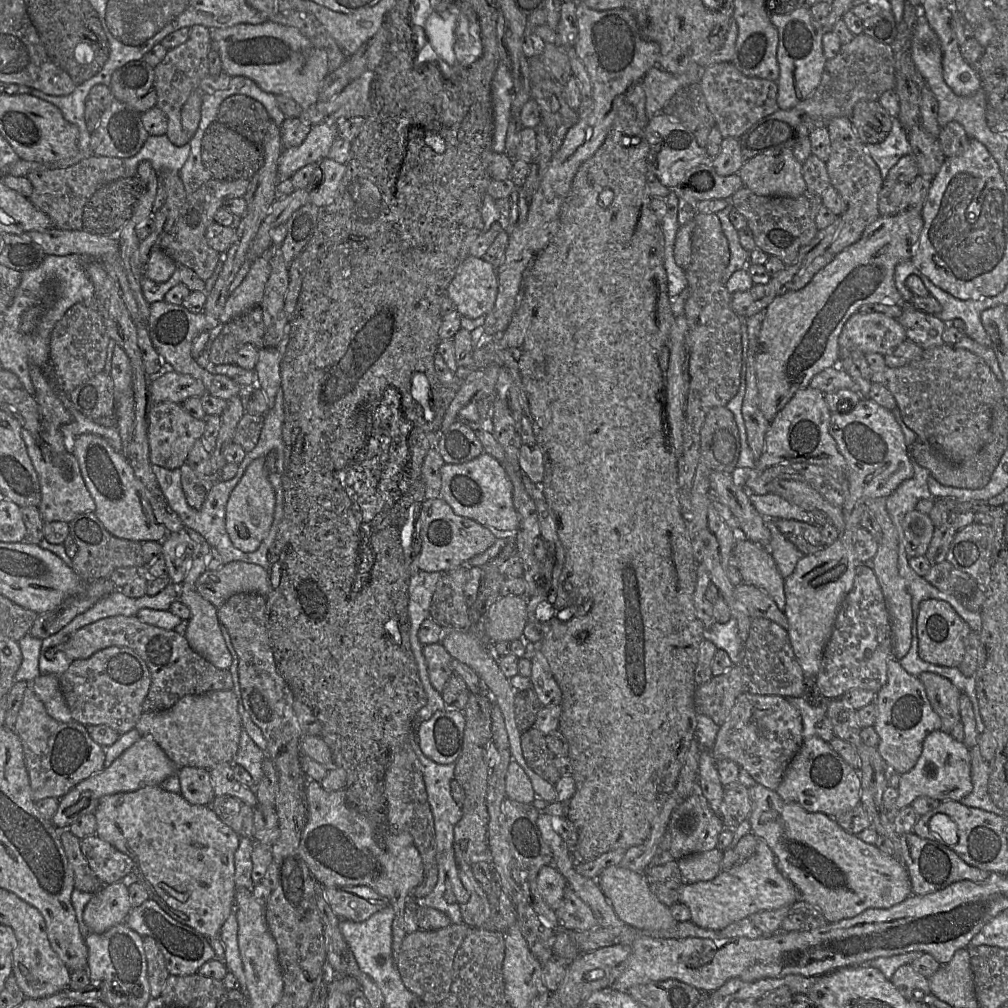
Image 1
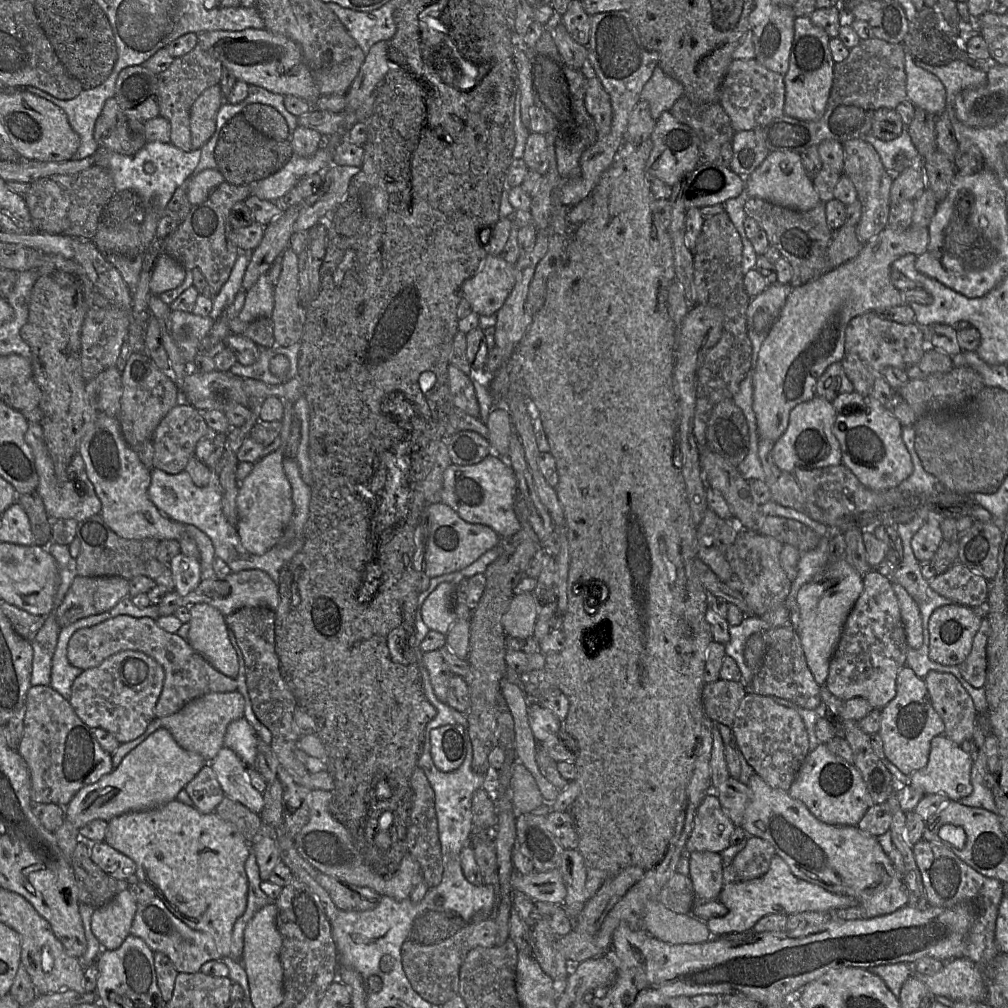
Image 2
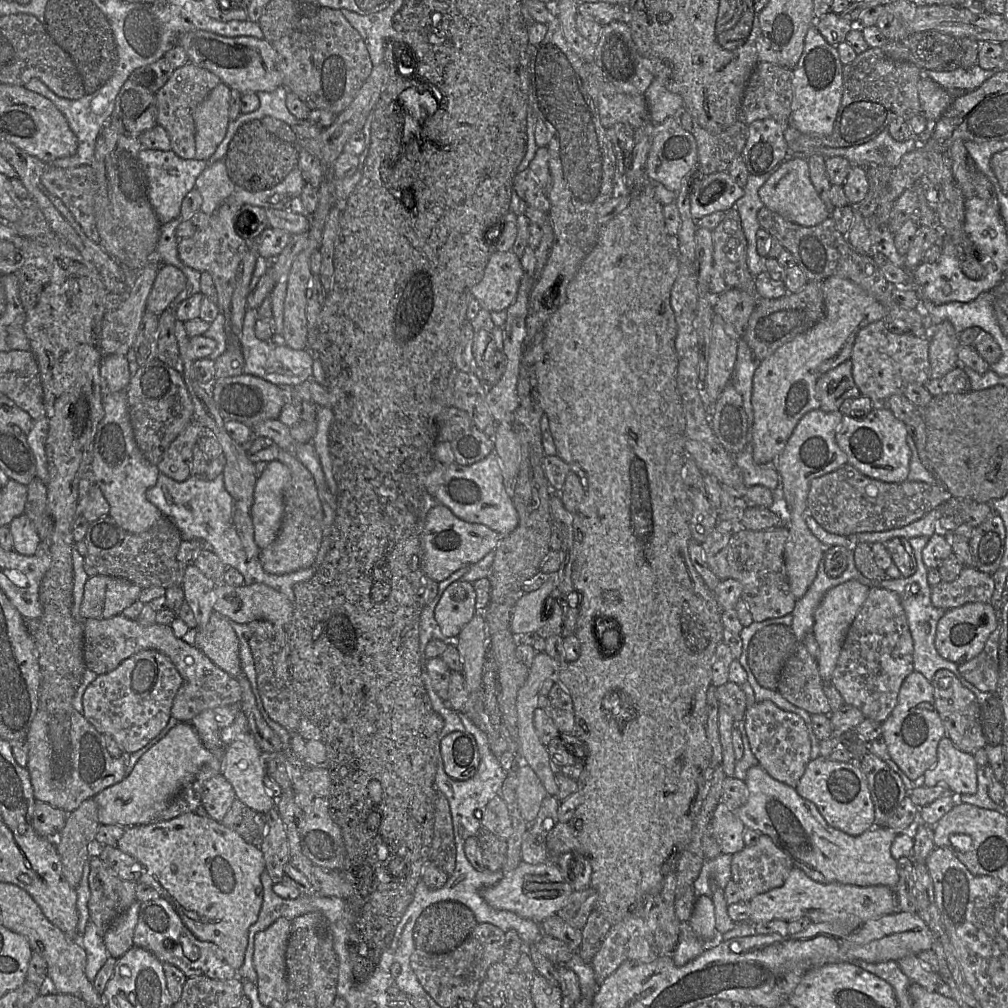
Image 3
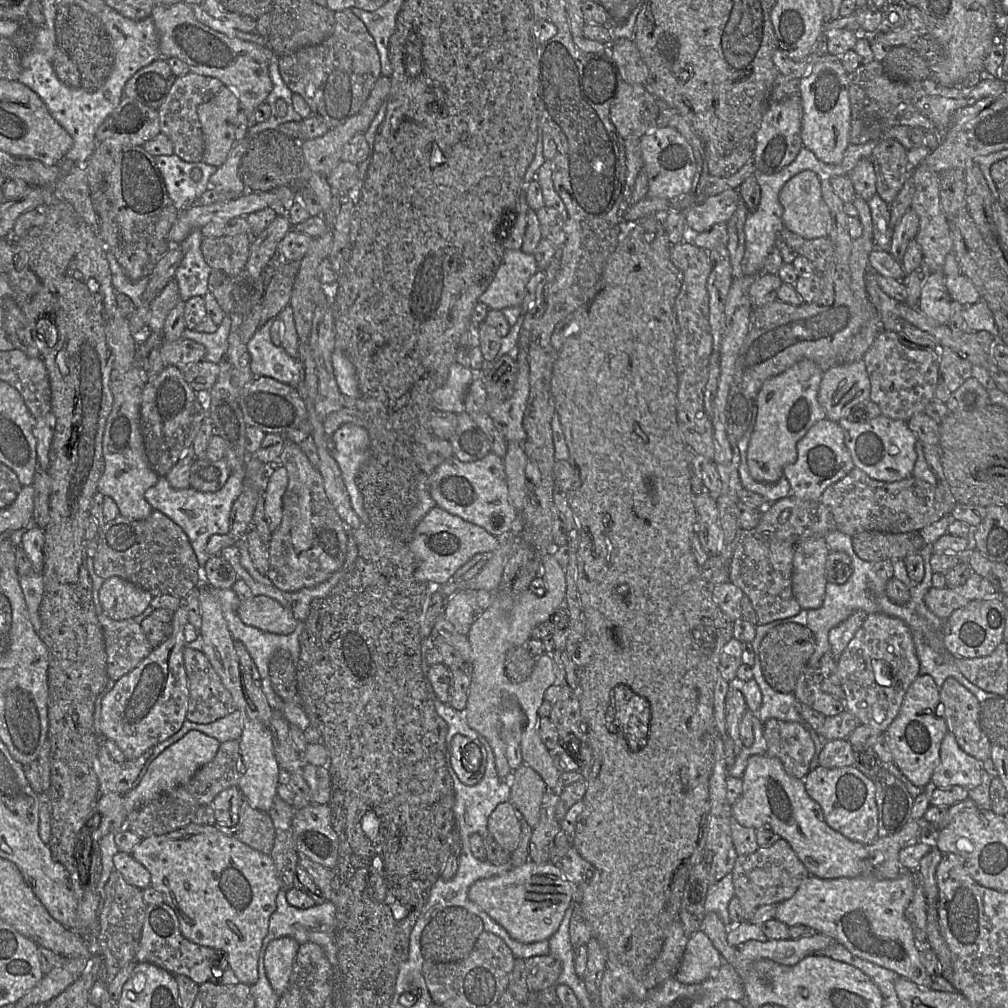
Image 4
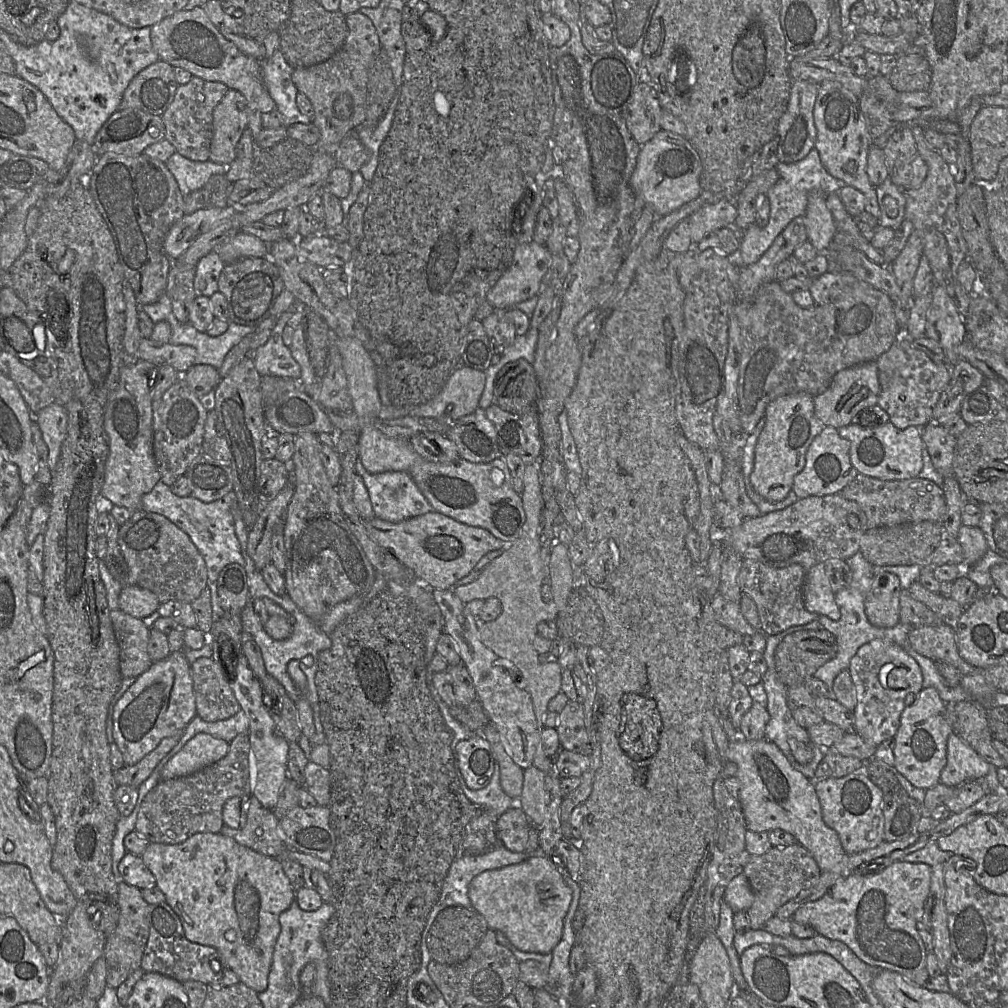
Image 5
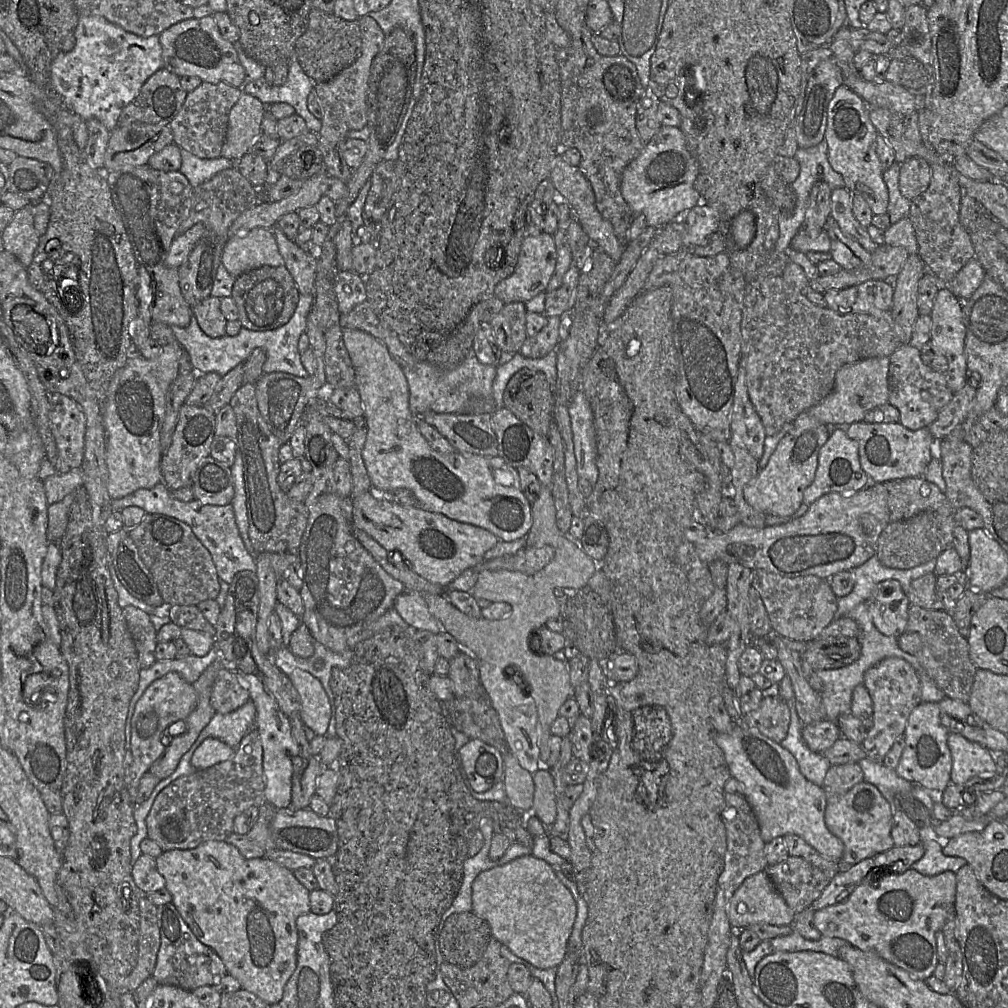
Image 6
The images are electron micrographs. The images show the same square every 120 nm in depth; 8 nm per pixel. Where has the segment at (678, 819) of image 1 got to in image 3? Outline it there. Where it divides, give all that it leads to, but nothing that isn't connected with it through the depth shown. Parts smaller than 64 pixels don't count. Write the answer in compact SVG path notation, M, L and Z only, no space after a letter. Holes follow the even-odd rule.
M723 802L716 806L710 821L710 830L722 853L734 855L744 849L745 829L744 824Z

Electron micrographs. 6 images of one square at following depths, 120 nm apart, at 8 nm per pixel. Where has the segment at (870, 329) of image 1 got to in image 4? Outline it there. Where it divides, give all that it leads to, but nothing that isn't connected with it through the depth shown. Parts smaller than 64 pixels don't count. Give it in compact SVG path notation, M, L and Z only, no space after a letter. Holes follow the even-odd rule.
M882 329L864 354L871 391L870 399L878 405L881 414L907 421L914 414L925 412L926 405L935 398L939 378L939 351L908 345L906 336Z

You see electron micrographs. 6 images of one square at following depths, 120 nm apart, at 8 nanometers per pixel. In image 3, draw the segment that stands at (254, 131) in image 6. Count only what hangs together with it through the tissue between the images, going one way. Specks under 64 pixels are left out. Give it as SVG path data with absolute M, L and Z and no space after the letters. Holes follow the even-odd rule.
M221 82L194 112L196 159L208 160L224 140L230 122L231 88Z

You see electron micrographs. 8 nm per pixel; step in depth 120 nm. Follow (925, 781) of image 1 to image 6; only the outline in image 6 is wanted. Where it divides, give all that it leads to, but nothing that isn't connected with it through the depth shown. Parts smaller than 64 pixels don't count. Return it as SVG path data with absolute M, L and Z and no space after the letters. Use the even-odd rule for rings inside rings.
M951 732L948 746L952 756L951 782L954 784L996 771L995 754L988 748Z

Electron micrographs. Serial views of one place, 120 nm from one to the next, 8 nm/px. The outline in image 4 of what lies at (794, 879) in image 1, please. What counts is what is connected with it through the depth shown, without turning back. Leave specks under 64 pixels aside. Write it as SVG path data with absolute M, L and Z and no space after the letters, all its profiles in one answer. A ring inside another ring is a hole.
M767 754L749 757L741 779L743 790L739 800L732 805L732 817L747 828L772 830L789 843L810 875L819 878L872 876L878 879L895 879L904 871L898 860L899 852L917 842L921 830L934 829L926 820L913 820L894 835L878 836L871 844L862 844L829 827L821 807L807 794L804 781L788 775L779 759ZM875 851L880 851L884 859L881 864L873 867L870 857Z

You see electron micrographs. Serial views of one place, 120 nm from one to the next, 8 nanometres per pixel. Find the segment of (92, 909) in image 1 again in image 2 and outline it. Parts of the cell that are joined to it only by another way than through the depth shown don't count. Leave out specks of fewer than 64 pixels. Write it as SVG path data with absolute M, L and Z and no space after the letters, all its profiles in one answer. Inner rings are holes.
M126 889L104 906L94 910L91 917L91 930L104 949L119 948L130 935L137 906L138 903L130 889Z

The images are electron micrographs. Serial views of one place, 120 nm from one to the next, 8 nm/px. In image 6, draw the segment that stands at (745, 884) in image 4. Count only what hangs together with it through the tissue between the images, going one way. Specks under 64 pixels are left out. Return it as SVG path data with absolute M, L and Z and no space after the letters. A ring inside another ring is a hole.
M791 855L768 865L765 872L794 913L810 907L831 881L804 858Z

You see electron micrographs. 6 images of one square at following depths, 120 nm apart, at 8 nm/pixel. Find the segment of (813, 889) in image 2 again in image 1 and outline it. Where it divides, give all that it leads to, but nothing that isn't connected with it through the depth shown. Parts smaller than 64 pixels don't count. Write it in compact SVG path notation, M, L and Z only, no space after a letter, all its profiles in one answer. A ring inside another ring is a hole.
M757 839L757 849L754 855L742 864L729 870L722 870L710 881L684 883L679 889L679 903L686 905L691 912L691 921L697 926L710 930L722 930L728 925L743 918L750 917L765 910L776 910L791 906L800 899L796 887L780 871L777 860L770 847L763 839Z

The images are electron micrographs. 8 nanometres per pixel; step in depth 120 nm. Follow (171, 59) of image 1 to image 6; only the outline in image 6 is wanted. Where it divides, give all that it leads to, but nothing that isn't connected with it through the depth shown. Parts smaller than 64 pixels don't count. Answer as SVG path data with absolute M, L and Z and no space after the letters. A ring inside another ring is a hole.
M202 81L197 88L187 93L183 106L169 124L173 132L173 143L199 158L220 157L226 138L230 110L242 93L242 88L229 84Z

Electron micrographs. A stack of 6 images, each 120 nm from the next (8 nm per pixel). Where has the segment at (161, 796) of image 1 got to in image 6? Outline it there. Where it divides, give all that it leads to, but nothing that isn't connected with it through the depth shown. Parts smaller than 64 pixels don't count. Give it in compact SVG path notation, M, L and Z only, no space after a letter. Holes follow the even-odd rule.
M218 840L204 842L193 849L163 851L155 862L165 879L165 889L172 896L171 903L194 936L219 956L227 974L239 982L241 989L253 993L265 1003L278 1003L297 965L296 919L310 912L310 892L293 872L264 857L248 859L236 847Z

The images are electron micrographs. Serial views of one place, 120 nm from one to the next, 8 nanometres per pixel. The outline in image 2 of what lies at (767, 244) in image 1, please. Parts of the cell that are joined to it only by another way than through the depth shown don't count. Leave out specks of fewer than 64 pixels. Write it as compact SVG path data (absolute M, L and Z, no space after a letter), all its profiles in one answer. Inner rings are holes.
M749 197L744 205L746 215L753 218L765 231L769 246L775 248L786 259L792 269L791 287L799 287L813 281L829 270L827 250L832 240L832 229L828 226L825 203L820 202L809 211L801 212L785 208L756 197Z

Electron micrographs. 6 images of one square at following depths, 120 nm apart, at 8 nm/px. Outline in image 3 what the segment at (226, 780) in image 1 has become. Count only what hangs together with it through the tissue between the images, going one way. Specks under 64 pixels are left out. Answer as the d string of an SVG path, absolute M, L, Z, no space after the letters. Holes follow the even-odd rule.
M251 732L240 735L226 747L221 775L232 785L236 798L249 808L260 813L267 813L275 807L277 799L273 798L264 785L264 778L267 776L266 755L256 744Z

